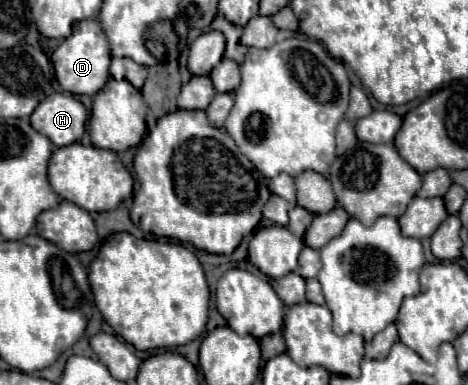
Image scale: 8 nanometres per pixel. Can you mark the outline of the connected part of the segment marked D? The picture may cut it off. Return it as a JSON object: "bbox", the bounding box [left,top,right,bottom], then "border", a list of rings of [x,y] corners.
{"bbox":[51,19,111,95],"border":[[[87,19],[81,21],[73,27],[71,37],[67,37],[51,55],[55,75],[59,85],[73,95],[95,95],[107,81],[109,77],[109,63],[111,63],[111,53],[109,53],[109,43],[105,33],[101,31],[101,23],[97,19]]]}

